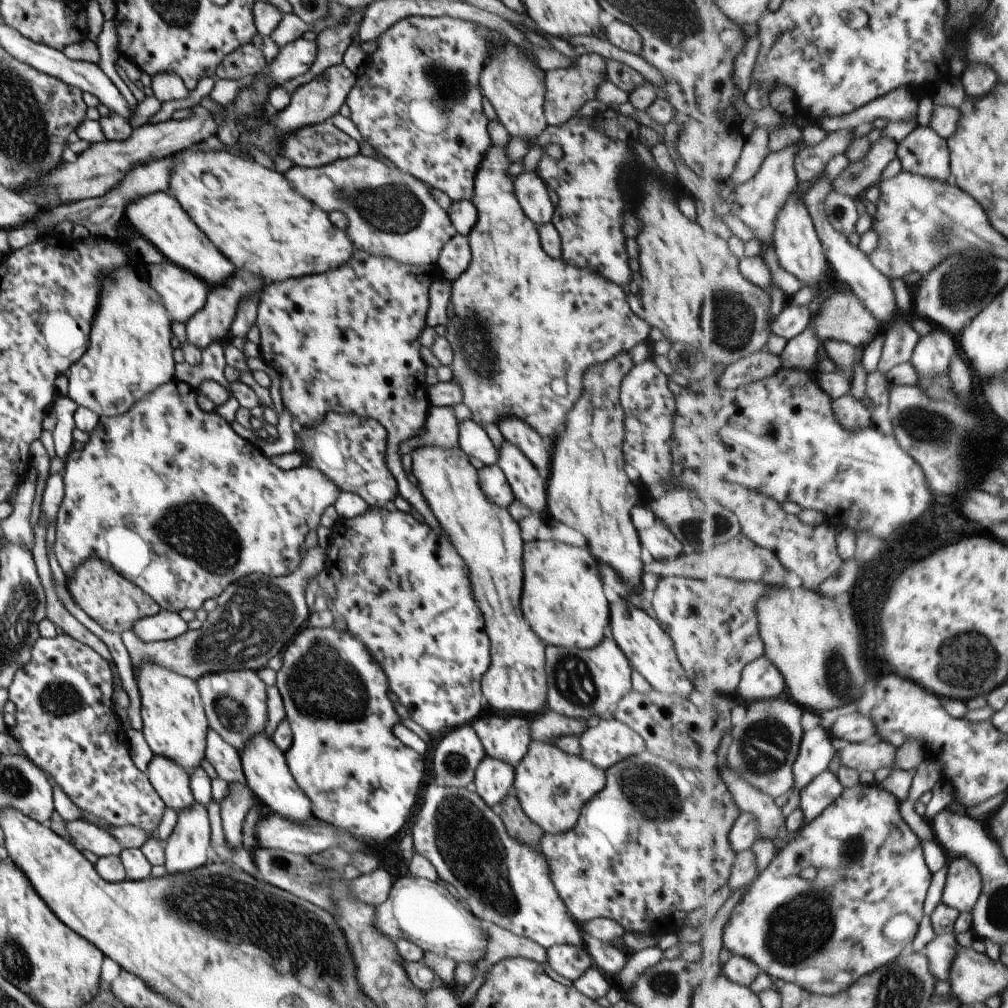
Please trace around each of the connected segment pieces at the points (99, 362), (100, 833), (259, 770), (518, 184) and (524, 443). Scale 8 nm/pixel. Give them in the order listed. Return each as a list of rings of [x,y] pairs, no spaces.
[[[124,265],[114,269],[101,280],[99,303],[92,321],[90,344],[84,356],[77,360],[66,373],[69,380],[67,397],[79,407],[86,407],[100,417],[113,417],[128,412],[128,409],[159,384],[164,384],[175,376],[176,362],[172,357],[173,320],[166,310],[162,297],[152,288],[148,277],[143,277],[133,269],[133,265]]]
[[[86,820],[65,821],[66,830],[70,834],[71,843],[80,846],[82,852],[90,851],[97,857],[108,855],[119,856],[121,846],[118,841],[98,825]]]
[[[266,733],[252,735],[240,752],[247,785],[266,812],[272,812],[294,822],[313,821],[310,799],[296,784],[283,750]]]
[[[536,170],[521,173],[515,176],[513,181],[522,210],[535,222],[537,228],[550,221],[555,207],[545,182]]]
[[[502,417],[497,425],[505,440],[518,446],[547,481],[550,476],[551,450],[541,434],[518,417]]]

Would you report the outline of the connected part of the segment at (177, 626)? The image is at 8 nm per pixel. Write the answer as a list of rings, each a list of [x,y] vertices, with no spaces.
[[[160,609],[155,615],[138,619],[131,628],[145,643],[167,641],[184,634],[189,629],[180,613]]]

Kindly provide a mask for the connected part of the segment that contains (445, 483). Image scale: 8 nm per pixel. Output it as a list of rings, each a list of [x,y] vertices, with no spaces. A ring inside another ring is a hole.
[[[432,445],[417,446],[412,452],[411,473],[417,480],[417,487],[426,499],[432,514],[440,523],[452,546],[462,556],[464,564],[469,568],[469,581],[476,604],[480,607],[484,619],[484,630],[488,635],[491,651],[490,664],[481,678],[484,698],[490,708],[506,714],[529,714],[535,716],[547,700],[547,678],[544,674],[544,642],[532,630],[524,618],[520,608],[523,587],[523,546],[519,524],[508,513],[508,508],[493,503],[482,490],[478,469],[470,461],[468,455],[458,446],[447,449]]]

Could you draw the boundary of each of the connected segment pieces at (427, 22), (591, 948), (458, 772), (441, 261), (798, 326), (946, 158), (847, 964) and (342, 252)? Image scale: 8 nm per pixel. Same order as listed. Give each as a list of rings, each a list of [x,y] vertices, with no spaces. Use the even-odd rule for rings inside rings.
[[[449,16],[443,17],[408,17],[393,24],[381,37],[377,39],[377,49],[369,54],[364,74],[356,77],[355,85],[348,93],[346,103],[351,110],[350,119],[360,131],[360,134],[376,150],[378,154],[386,156],[398,166],[401,171],[410,173],[420,181],[436,187],[445,192],[451,200],[471,200],[475,189],[475,174],[482,162],[484,153],[493,143],[489,135],[489,120],[482,109],[482,91],[479,83],[479,76],[485,62],[489,59],[491,52],[506,41],[505,35],[476,23],[466,22],[462,19],[455,19]]]
[[[581,925],[580,930],[583,936],[584,948],[589,952],[593,964],[598,966],[604,973],[619,974],[628,961],[629,951],[621,945],[603,943],[601,940],[589,936],[589,932],[586,929],[582,929]]]
[[[468,723],[464,726],[457,726],[455,729],[448,731],[446,736],[440,738],[433,754],[434,756],[431,756],[432,768],[437,775],[436,780],[446,786],[466,787],[474,780],[476,767],[487,752],[482,746],[473,725]]]
[[[456,233],[440,249],[436,265],[440,272],[440,278],[454,282],[468,267],[471,261],[471,248],[467,236]]]
[[[789,300],[774,322],[773,332],[786,337],[789,341],[799,337],[813,322],[813,310],[810,306],[798,306]]]
[[[920,125],[906,140],[899,143],[902,168],[943,181],[952,181],[952,152],[948,140],[930,125]]]
[[[860,783],[854,788],[845,788],[843,795],[832,803],[815,821],[809,822],[780,852],[774,862],[749,886],[743,899],[736,905],[730,922],[724,931],[725,956],[738,955],[752,959],[763,972],[774,980],[781,978],[788,983],[796,983],[804,987],[806,992],[821,995],[835,995],[848,990],[854,982],[858,982],[862,976],[872,974],[883,966],[891,965],[902,953],[910,951],[918,936],[921,922],[926,916],[925,905],[927,896],[933,883],[935,874],[930,870],[930,865],[924,856],[924,846],[918,834],[910,828],[910,824],[904,820],[900,810],[901,800],[889,790],[880,786],[880,783],[868,785]],[[810,864],[817,870],[814,880],[804,878],[804,866]]]
[[[197,144],[172,156],[169,180],[172,196],[180,202],[192,222],[236,268],[244,268],[262,276],[266,284],[335,269],[342,266],[356,249],[346,232],[334,230],[328,216],[314,208],[306,198],[296,194],[286,177],[276,170],[268,170],[250,158],[236,156],[226,150],[204,151]]]

